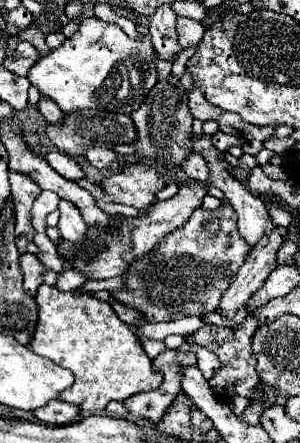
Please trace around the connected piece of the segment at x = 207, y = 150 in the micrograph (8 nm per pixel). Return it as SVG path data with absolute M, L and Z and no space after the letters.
M191 132L191 146L193 146L193 152L197 152L197 154L205 156L205 160L209 160L209 176L213 176L213 180L209 180L209 184L215 186L215 188L219 188L219 190L227 196L231 208L233 208L233 210L237 212L237 216L239 216L239 222L237 222L237 224L239 224L239 234L241 234L251 246L255 246L265 234L269 234L269 232L273 230L273 222L271 222L271 218L269 218L269 212L267 212L263 200L257 198L255 194L251 194L249 188L247 188L243 182L239 182L239 180L229 172L229 168L225 168L225 154L219 152L219 150L213 146L209 134L199 136L199 134Z

